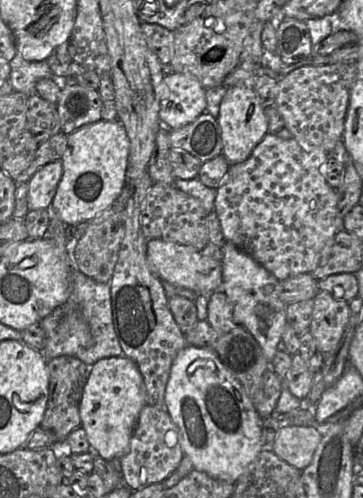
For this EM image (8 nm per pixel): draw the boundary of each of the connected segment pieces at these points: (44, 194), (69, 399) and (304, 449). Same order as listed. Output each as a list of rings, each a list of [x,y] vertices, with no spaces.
[[[61,160],[47,163],[37,170],[28,181],[29,210],[47,209],[50,206],[62,175]]]
[[[61,355],[47,361],[49,370],[49,399],[40,427],[50,431],[59,444],[65,443],[69,434],[81,426],[80,402],[91,366],[79,358]]]
[[[284,426],[275,436],[273,452],[302,471],[312,461],[322,435],[316,426]]]

